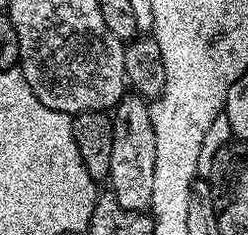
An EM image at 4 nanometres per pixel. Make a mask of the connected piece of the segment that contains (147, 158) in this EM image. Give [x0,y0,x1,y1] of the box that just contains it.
[109,96,157,212]

